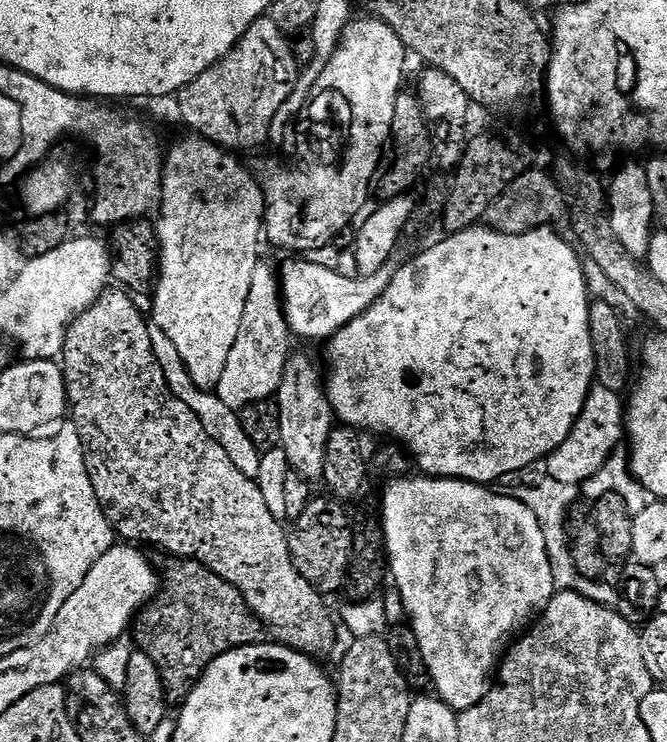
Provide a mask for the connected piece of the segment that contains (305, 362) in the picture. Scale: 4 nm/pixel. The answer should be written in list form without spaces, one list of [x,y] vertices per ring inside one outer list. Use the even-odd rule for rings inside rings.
[[[289,355],[284,380],[276,392],[274,403],[280,407],[280,444],[288,449],[289,465],[304,480],[319,481],[326,466],[322,446],[334,427],[334,413],[322,379],[321,365],[319,368],[308,356]],[[304,440],[312,441],[304,444]]]

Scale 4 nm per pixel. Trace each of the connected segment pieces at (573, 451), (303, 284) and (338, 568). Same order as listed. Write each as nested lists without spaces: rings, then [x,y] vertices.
[[[593,383],[582,406],[582,414],[578,414],[566,442],[562,442],[562,446],[558,446],[558,450],[554,450],[552,455],[547,457],[550,476],[558,482],[581,486],[602,470],[607,459],[625,436],[626,404],[621,393],[606,390],[606,386]]]
[[[292,258],[288,265],[278,272],[280,295],[284,302],[284,317],[288,320],[288,327],[293,337],[301,336],[304,340],[331,339],[342,326],[346,326],[358,314],[362,314],[374,304],[376,299],[390,286],[394,274],[398,274],[401,261],[393,258],[378,270],[373,276],[359,278],[344,278],[334,269],[315,265],[308,258]]]
[[[313,498],[288,532],[288,549],[298,574],[302,574],[302,578],[306,578],[306,582],[310,582],[310,586],[317,588],[321,594],[336,592],[339,588],[341,591],[345,587],[354,559],[352,524],[344,509],[347,507],[339,499],[327,499]]]

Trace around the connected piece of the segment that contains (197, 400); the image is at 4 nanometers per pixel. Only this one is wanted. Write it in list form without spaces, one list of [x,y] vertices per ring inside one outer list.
[[[155,326],[150,327],[150,338],[156,360],[162,366],[162,374],[166,374],[166,382],[173,394],[182,402],[186,402],[186,406],[190,406],[190,410],[194,410],[198,422],[202,422],[202,426],[206,426],[206,434],[210,434],[210,438],[214,438],[214,442],[218,442],[218,446],[222,446],[222,450],[226,450],[226,454],[230,454],[230,462],[234,462],[234,466],[238,466],[238,470],[242,470],[242,474],[256,477],[260,469],[262,452],[254,442],[250,442],[250,434],[246,434],[246,430],[242,426],[239,411],[226,406],[226,402],[222,402],[222,398],[218,398],[215,391],[196,385],[194,378],[190,378],[190,374],[182,362],[182,354],[178,354],[174,342],[170,342],[170,338],[166,338],[162,329]]]

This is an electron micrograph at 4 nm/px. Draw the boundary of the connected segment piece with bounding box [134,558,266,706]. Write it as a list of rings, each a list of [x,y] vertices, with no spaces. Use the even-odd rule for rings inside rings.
[[[176,558],[171,561],[165,572],[162,572],[162,591],[158,599],[135,621],[135,647],[154,658],[154,666],[158,666],[158,674],[162,674],[164,695],[169,705],[180,706],[188,699],[194,686],[202,678],[202,674],[222,654],[235,648],[245,648],[251,644],[262,644],[266,640],[264,621],[259,620],[252,612],[251,606],[242,598],[242,594],[230,582],[218,578],[206,566],[196,560]]]

